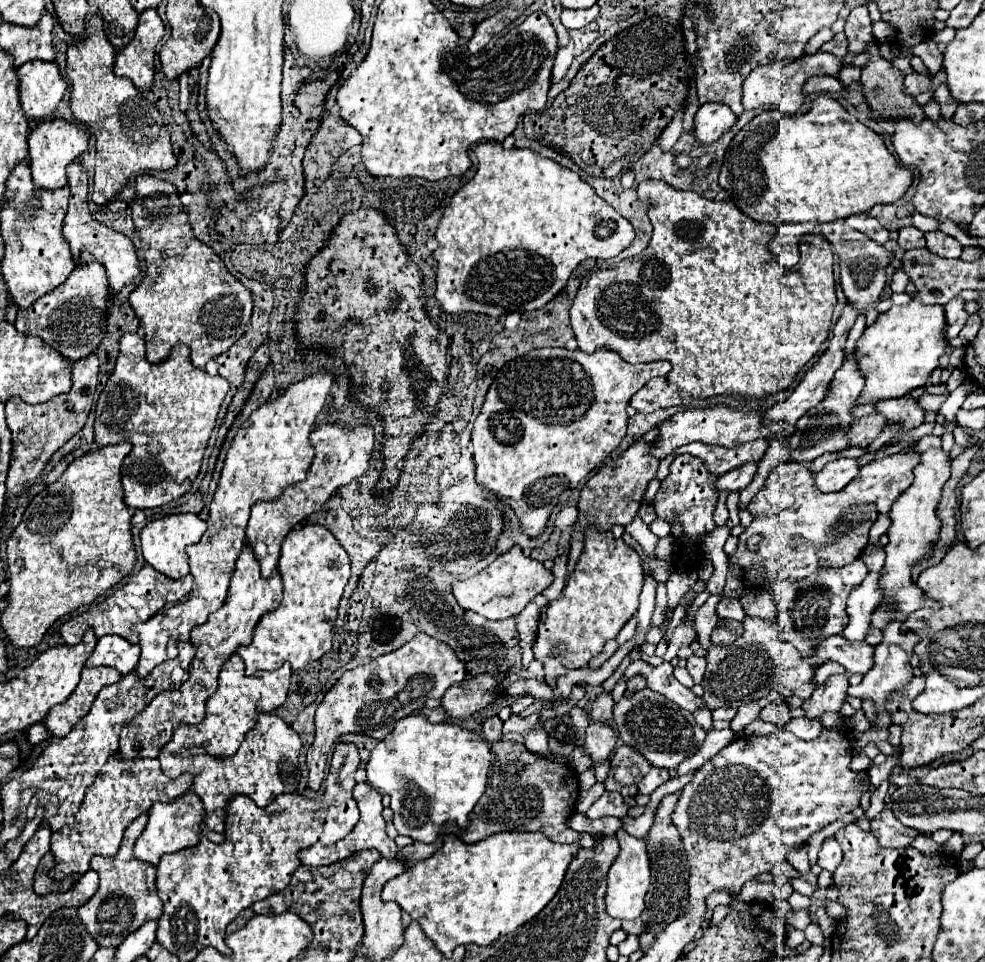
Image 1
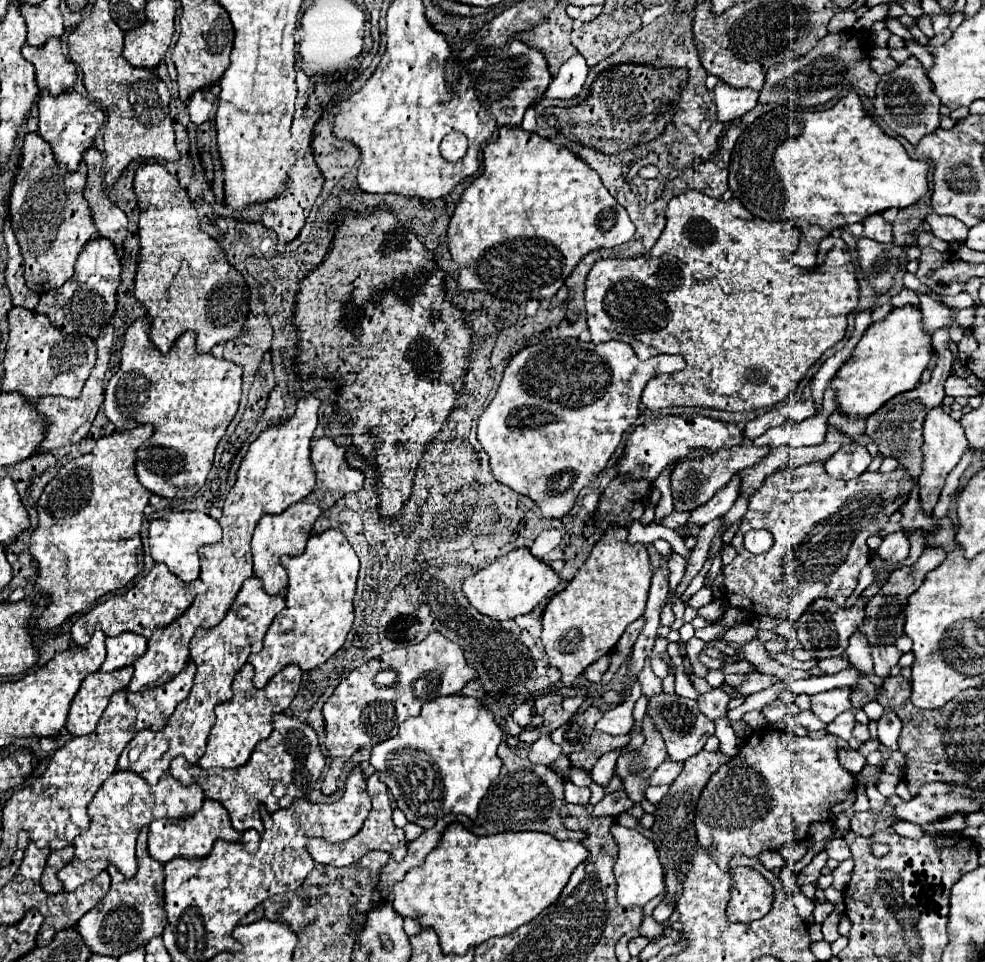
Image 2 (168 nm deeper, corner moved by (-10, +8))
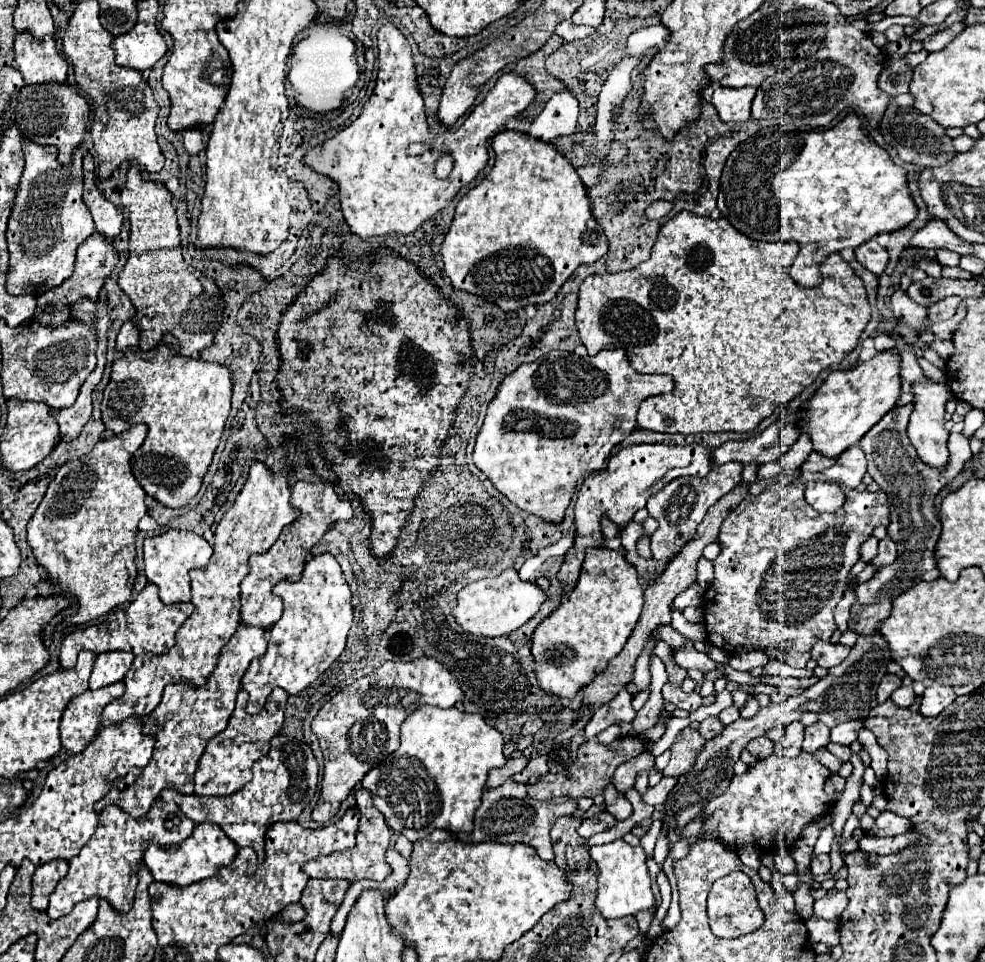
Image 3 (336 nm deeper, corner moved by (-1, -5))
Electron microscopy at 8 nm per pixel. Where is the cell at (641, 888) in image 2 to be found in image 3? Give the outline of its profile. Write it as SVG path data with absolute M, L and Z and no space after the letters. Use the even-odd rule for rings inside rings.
M616 839L606 845L590 847L590 857L598 865L598 897L596 909L606 919L618 919L626 915L634 915L636 911L654 907L656 899L650 887L650 875L646 867L646 855L642 847L632 847L624 839Z

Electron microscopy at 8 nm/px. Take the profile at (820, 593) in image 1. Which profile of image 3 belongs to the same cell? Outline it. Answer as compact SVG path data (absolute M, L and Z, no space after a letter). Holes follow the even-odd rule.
M818 641L818 645L814 645L812 649L812 659L818 661L820 667L834 667L838 663L842 663L846 657L848 657L848 647L844 645L832 645L828 641Z

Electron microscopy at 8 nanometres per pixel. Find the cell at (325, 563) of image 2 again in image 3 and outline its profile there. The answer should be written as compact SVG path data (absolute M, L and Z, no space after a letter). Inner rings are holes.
M328 553L308 561L300 581L280 581L274 593L282 597L284 613L270 629L266 655L252 661L242 677L242 689L250 695L248 713L260 713L274 687L282 687L288 695L296 695L316 681L344 651L346 635L354 619L350 587L344 581L338 561Z

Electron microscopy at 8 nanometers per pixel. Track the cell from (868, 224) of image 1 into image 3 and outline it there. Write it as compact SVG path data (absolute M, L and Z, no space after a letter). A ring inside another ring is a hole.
M870 239L868 243L860 245L856 251L856 261L868 269L874 275L882 275L888 263L888 251L876 243L876 239Z

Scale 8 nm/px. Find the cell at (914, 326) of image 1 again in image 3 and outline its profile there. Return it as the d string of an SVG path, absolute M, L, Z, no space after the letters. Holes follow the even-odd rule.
M896 351L876 353L874 359L858 363L848 371L832 371L816 393L804 405L798 427L806 431L812 441L812 449L824 457L838 457L850 445L858 443L890 409L894 409L900 397L900 357Z

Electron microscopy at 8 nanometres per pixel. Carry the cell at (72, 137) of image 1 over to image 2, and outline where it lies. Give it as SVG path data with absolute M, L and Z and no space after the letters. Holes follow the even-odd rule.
M73 90L63 92L63 96L57 98L51 98L47 96L47 92L41 92L41 100L37 106L39 106L39 136L51 144L55 160L67 166L69 172L75 172L83 152L91 148L97 130L103 126L105 116L101 108L93 100L83 98Z

